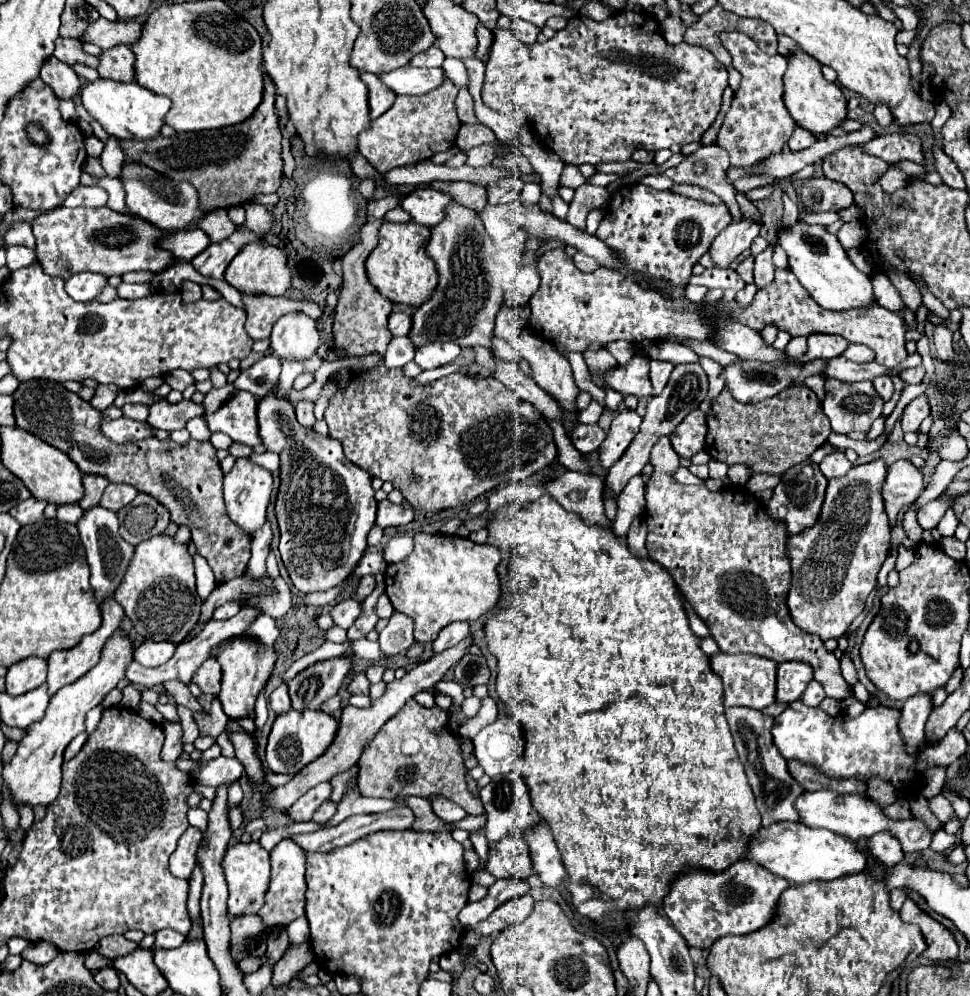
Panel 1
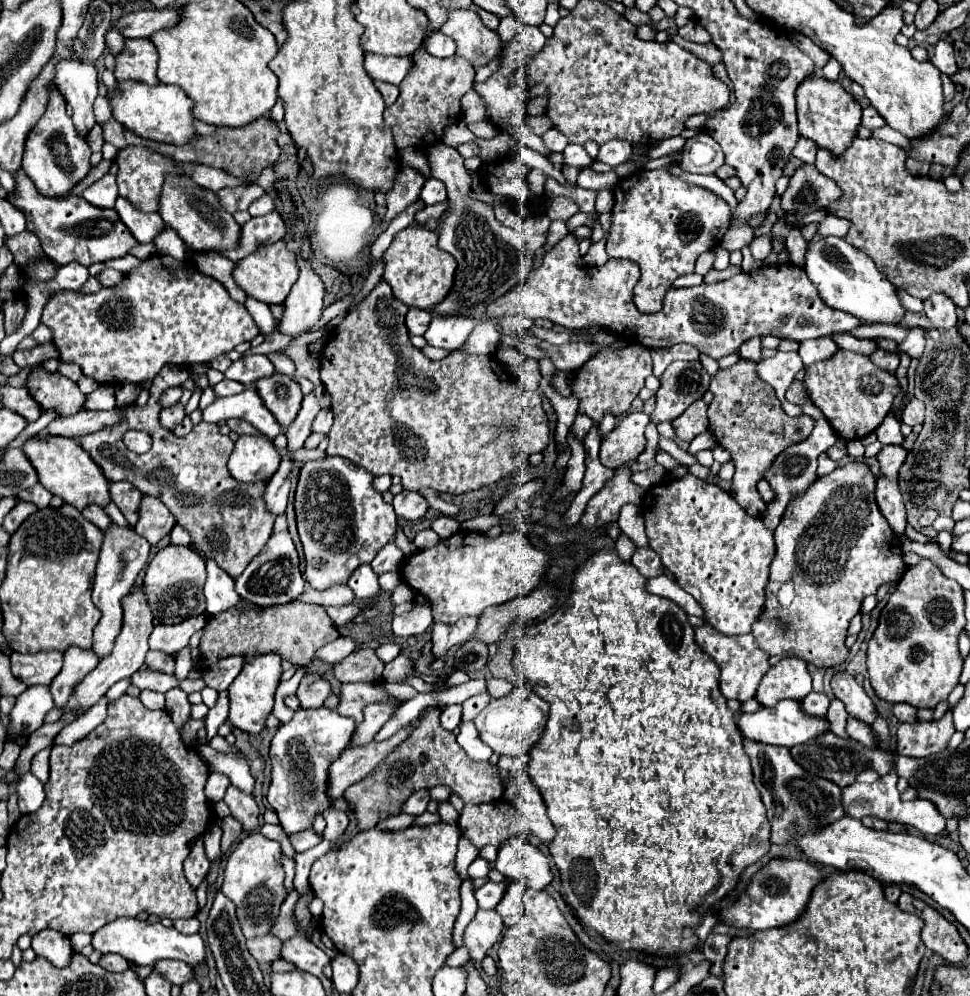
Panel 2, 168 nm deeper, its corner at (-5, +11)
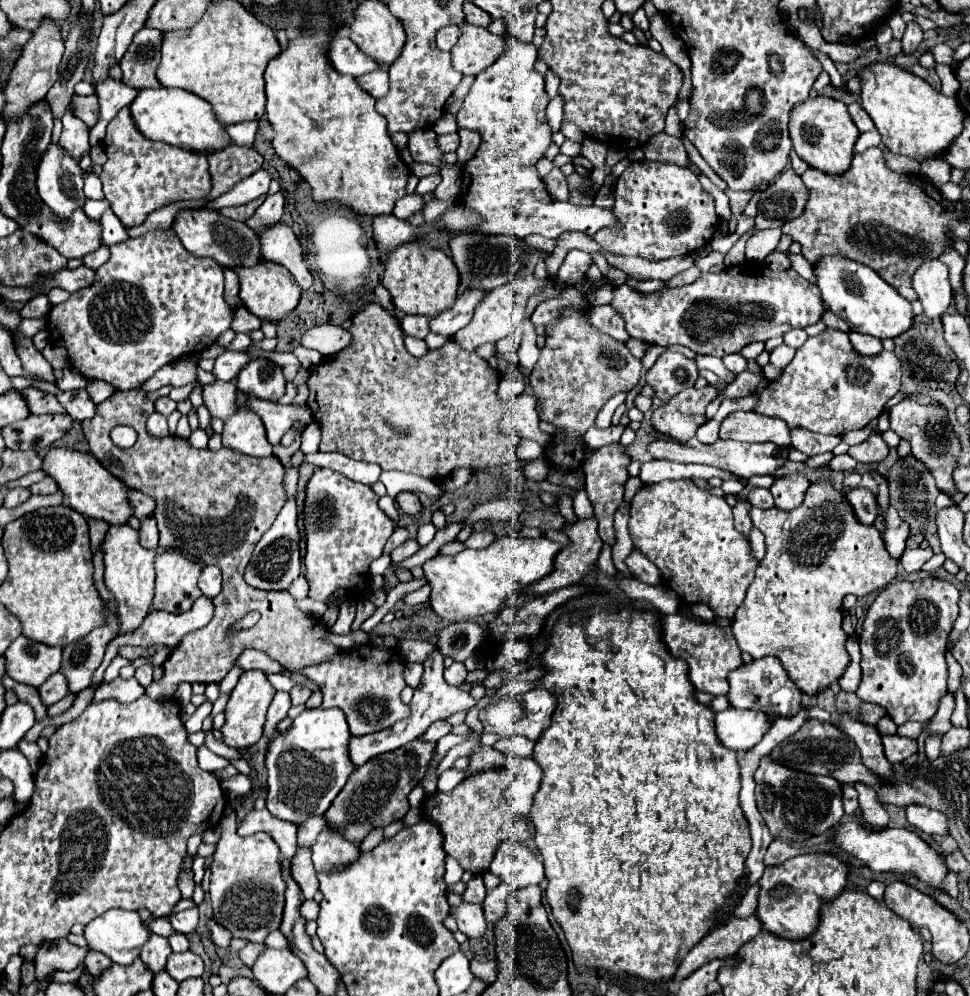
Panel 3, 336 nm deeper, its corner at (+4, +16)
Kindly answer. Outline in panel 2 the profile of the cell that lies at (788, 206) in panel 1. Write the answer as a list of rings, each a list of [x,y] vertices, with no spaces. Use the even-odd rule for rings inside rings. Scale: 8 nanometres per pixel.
[[[790,229],[790,231],[788,231],[786,247],[788,247],[790,255],[792,255],[792,263],[802,267],[802,261],[804,261],[804,249],[808,247],[808,241],[802,237],[800,229]]]

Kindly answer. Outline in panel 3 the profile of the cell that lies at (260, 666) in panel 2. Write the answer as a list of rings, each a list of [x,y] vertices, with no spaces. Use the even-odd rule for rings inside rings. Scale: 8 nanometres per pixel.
[[[259,670],[243,672],[243,676],[239,678],[237,686],[233,688],[227,708],[225,708],[225,724],[221,728],[223,744],[237,748],[237,750],[245,750],[245,748],[253,746],[261,738],[265,714],[267,714],[267,708],[269,708],[273,696],[275,696],[275,688],[271,688],[271,684],[263,672],[259,672]]]

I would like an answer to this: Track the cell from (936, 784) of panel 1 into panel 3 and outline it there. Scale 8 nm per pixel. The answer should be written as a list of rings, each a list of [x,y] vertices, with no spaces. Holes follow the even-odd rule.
[[[907,806],[907,820],[917,830],[929,836],[947,836],[949,834],[949,818],[937,810],[923,808],[923,806]]]

